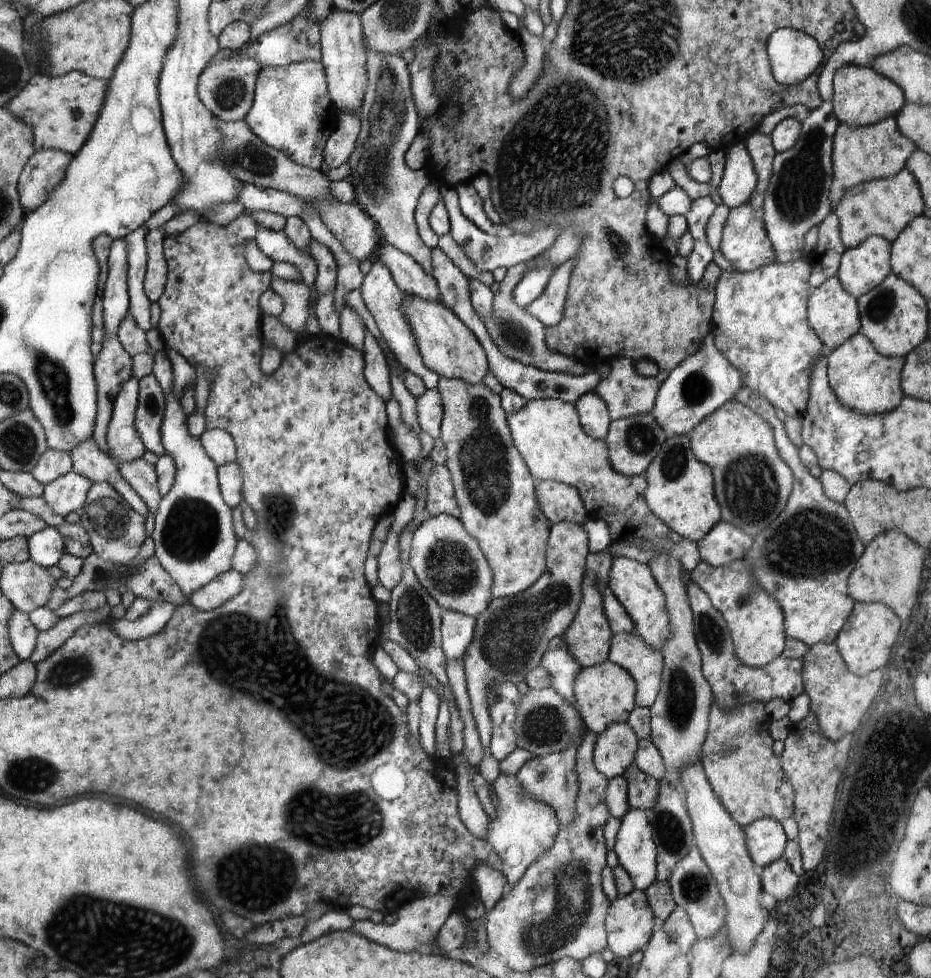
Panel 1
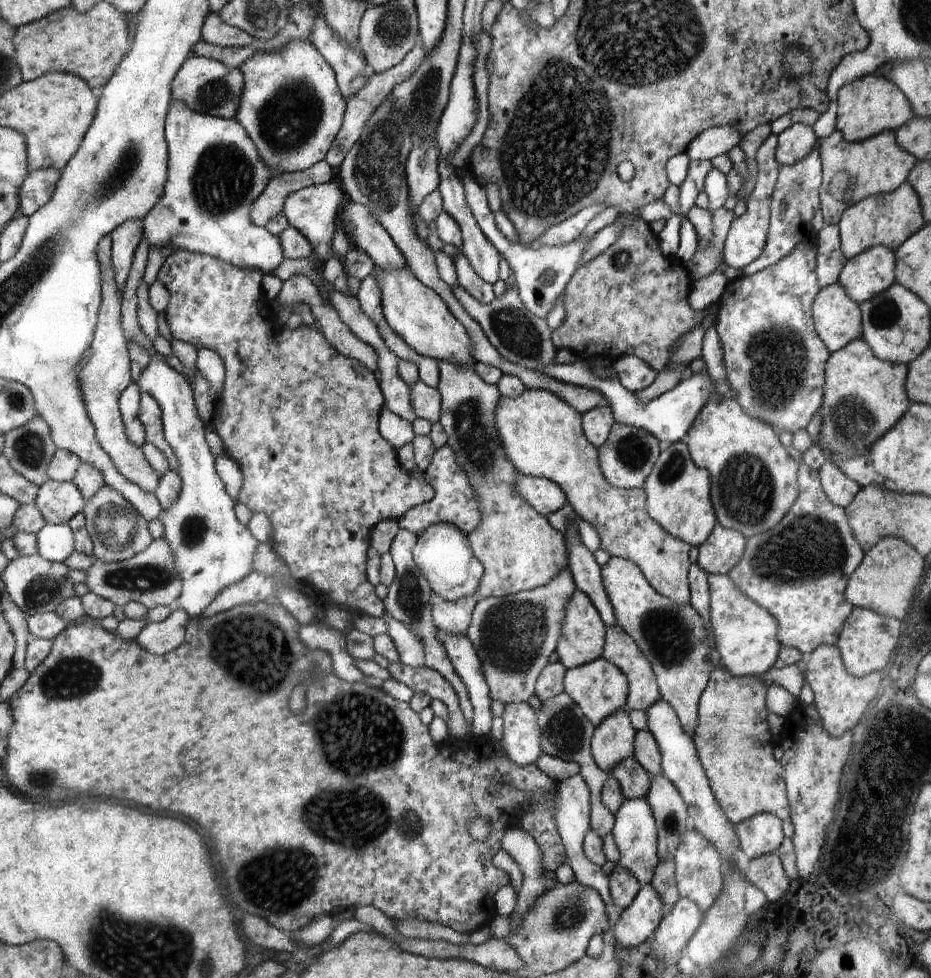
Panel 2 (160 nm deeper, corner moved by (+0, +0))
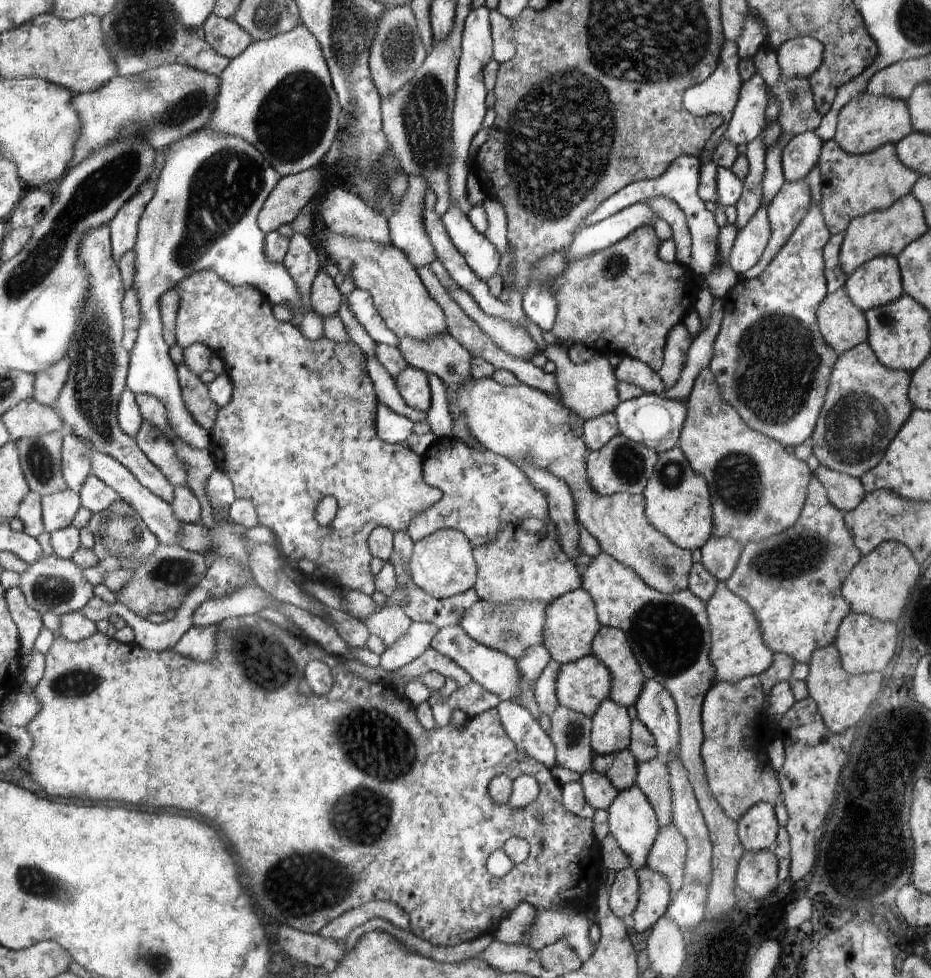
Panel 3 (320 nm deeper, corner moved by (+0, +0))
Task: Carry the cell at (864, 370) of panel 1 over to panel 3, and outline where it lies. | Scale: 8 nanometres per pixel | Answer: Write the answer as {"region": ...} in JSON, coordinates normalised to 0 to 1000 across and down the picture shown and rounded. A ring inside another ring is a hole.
{"region":[[[931,350],[901,361],[886,412],[871,444],[873,465],[880,474],[922,489],[939,479],[980,421],[975,405],[979,383],[971,377],[961,379],[945,372]]]}

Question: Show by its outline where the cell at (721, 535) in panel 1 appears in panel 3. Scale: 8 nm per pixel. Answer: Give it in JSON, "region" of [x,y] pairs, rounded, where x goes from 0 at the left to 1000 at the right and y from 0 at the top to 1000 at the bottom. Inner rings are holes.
{"region":[[[765,547],[753,560],[753,576],[770,594],[786,589],[798,558],[784,549],[771,550]]]}

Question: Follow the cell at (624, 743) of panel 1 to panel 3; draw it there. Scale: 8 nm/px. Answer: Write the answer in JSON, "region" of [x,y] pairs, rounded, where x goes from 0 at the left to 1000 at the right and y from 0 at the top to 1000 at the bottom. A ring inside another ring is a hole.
{"region":[[[654,714],[649,715],[634,733],[635,764],[638,771],[655,771],[676,765],[679,736],[672,723],[662,720]]]}

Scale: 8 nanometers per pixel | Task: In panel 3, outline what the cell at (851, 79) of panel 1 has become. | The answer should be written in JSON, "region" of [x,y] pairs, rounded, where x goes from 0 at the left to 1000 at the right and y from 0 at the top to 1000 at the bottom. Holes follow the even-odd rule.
{"region":[[[932,94],[915,99],[900,116],[896,143],[914,158],[937,155],[947,148],[967,145],[980,136],[981,127],[974,105],[956,99],[942,99]]]}

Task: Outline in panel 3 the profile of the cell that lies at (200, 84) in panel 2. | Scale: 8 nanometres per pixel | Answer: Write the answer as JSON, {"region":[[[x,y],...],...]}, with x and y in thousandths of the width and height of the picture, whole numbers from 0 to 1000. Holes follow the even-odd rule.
{"region":[[[191,64],[160,70],[159,73],[131,80],[120,80],[104,93],[79,98],[79,108],[87,119],[87,137],[82,145],[74,175],[99,156],[127,143],[136,133],[147,132],[165,152],[172,153],[220,129],[232,115],[237,80]]]}

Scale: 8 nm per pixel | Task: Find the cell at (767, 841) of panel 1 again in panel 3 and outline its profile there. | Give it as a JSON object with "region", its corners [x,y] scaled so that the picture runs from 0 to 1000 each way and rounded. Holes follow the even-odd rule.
{"region":[[[824,820],[809,822],[792,839],[792,854],[801,870],[830,869],[837,848],[831,825]]]}

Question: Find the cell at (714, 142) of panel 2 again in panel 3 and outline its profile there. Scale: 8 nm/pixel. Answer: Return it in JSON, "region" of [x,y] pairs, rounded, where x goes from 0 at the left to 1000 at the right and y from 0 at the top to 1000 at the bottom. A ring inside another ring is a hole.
{"region":[[[810,75],[794,92],[782,131],[773,144],[784,144],[791,149],[805,146],[820,135],[824,127],[826,92],[822,82]]]}

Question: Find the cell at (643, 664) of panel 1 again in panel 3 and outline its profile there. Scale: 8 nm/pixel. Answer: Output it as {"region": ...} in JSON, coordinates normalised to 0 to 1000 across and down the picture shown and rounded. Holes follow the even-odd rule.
{"region":[[[646,639],[644,644],[642,644],[636,655],[636,669],[642,675],[646,675],[655,686],[656,702],[654,715],[666,722],[679,723],[685,716],[685,711],[694,693],[687,685],[687,680],[675,658],[670,645],[662,641]]]}

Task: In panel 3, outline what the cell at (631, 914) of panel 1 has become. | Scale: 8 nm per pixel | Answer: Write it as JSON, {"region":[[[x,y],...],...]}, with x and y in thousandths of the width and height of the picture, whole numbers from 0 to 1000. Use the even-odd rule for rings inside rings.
{"region":[[[692,884],[682,890],[686,902],[686,921],[679,939],[681,944],[680,951],[690,953],[699,947],[716,933],[716,928],[722,920],[721,908],[716,898],[710,892],[700,890],[696,884]]]}

